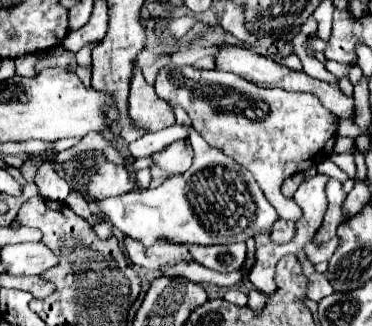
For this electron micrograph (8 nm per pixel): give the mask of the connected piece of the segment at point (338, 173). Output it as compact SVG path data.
M324 159L316 169L318 169L320 173L326 173L328 177L336 177L340 183L344 183L344 181L348 179L348 175L346 175L338 165L334 165L330 159Z

